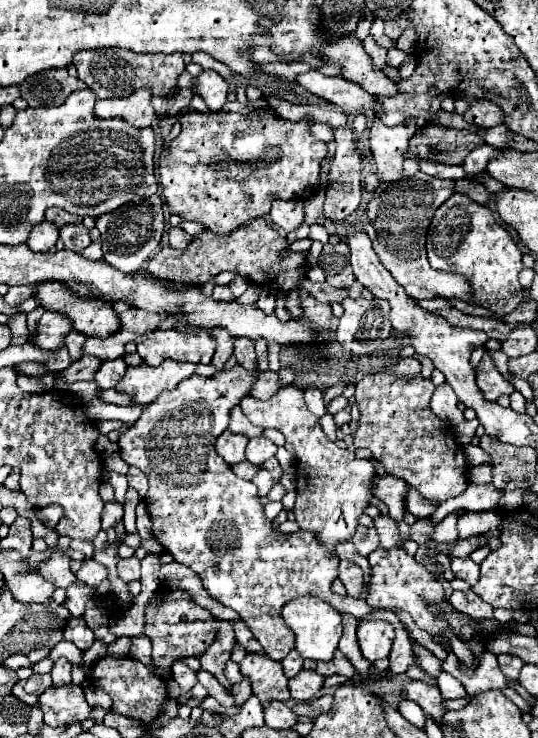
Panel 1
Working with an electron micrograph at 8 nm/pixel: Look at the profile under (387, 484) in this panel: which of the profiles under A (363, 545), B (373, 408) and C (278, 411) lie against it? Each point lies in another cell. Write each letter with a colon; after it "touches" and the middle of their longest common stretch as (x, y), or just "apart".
A: apart
B: touches (399, 477)
C: touches (371, 485)

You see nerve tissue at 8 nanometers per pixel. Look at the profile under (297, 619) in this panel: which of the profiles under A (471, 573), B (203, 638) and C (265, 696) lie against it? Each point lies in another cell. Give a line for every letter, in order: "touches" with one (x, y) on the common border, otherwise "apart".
A: apart
B: apart
C: apart

